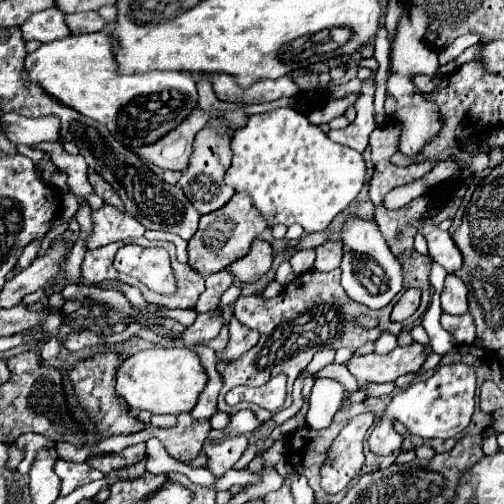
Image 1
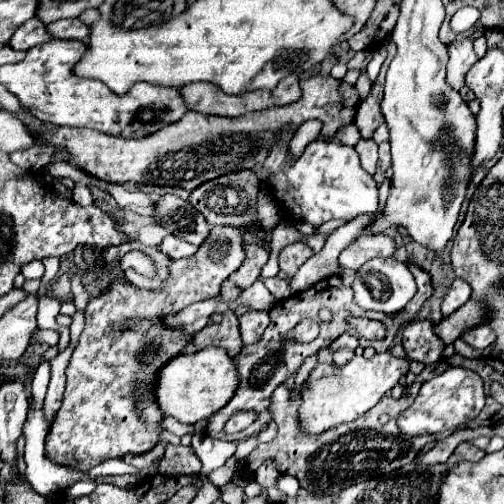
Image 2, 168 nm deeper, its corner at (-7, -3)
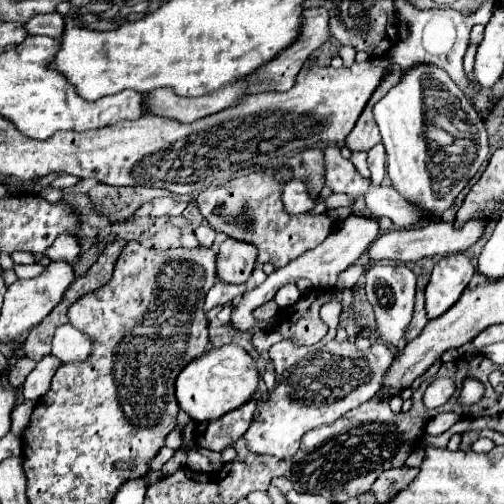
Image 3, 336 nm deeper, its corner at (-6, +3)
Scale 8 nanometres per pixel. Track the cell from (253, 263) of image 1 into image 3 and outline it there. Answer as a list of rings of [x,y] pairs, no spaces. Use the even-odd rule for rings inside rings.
[[[228,238],[218,250],[218,276],[228,284],[244,284],[256,266],[258,248],[236,238]]]

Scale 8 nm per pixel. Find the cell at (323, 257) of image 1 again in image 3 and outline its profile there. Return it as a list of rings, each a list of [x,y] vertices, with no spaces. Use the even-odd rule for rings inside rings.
[[[470,220],[464,224],[464,228],[454,228],[446,222],[428,222],[420,228],[398,228],[386,234],[380,234],[368,248],[370,262],[374,260],[398,260],[398,262],[416,262],[426,256],[444,256],[452,252],[462,252],[478,242],[478,238],[484,234],[484,222],[482,220]]]

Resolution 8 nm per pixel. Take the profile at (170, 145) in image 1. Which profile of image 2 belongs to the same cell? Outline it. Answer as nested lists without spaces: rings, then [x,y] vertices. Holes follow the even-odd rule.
[[[311,76],[301,80],[303,96],[299,102],[263,112],[251,112],[239,118],[203,116],[199,112],[187,112],[179,122],[163,126],[145,138],[121,138],[89,128],[33,128],[35,144],[27,150],[9,154],[15,166],[21,170],[43,170],[55,162],[57,150],[69,154],[69,162],[89,174],[91,178],[113,182],[113,184],[155,184],[155,186],[179,186],[193,192],[199,184],[215,180],[219,176],[235,174],[241,170],[255,168],[267,158],[267,148],[275,144],[275,132],[285,126],[301,126],[305,120],[321,120],[321,136],[335,138],[341,126],[355,120],[357,106],[361,102],[355,86],[335,80],[331,76]]]

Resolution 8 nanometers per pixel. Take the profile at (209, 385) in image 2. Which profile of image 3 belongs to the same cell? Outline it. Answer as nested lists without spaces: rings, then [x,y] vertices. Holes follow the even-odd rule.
[[[224,344],[220,348],[212,348],[212,350],[204,352],[202,356],[198,356],[190,364],[186,364],[176,378],[178,406],[194,422],[220,418],[222,414],[242,406],[242,402],[248,402],[256,390],[258,390],[256,364],[254,364],[252,356],[236,344]]]

